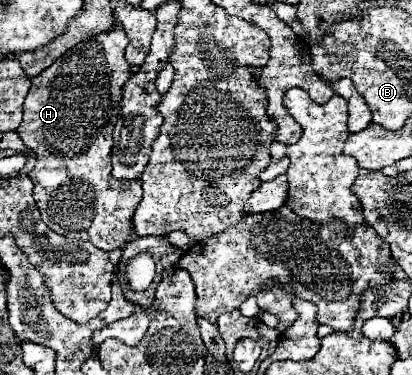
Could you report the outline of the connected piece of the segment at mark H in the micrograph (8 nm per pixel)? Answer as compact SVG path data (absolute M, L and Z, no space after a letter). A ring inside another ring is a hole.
M114 19L112 29L82 41L72 47L64 57L56 59L46 71L32 79L30 93L24 101L24 121L16 129L26 147L36 153L36 167L28 173L34 183L34 201L42 213L42 221L56 233L68 239L88 239L102 251L110 253L122 249L132 229L132 213L142 200L141 180L120 181L112 177L112 129L120 113L122 85L132 75L130 65L124 59L128 37L120 23Z

